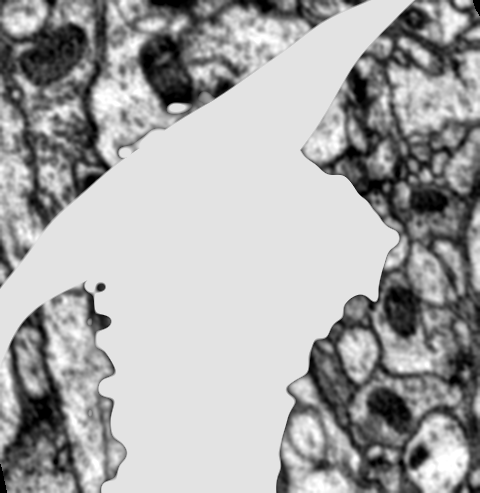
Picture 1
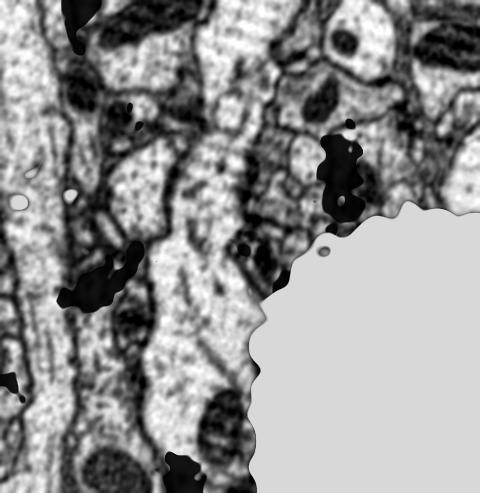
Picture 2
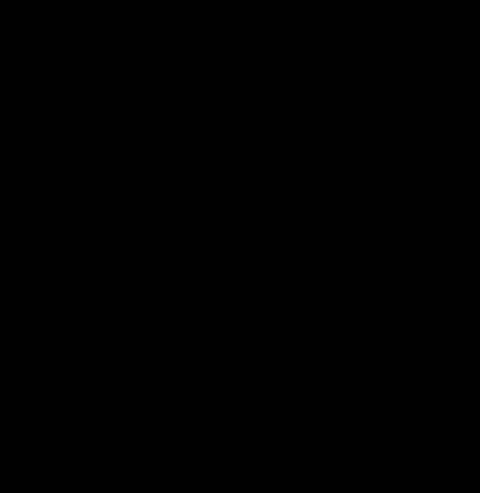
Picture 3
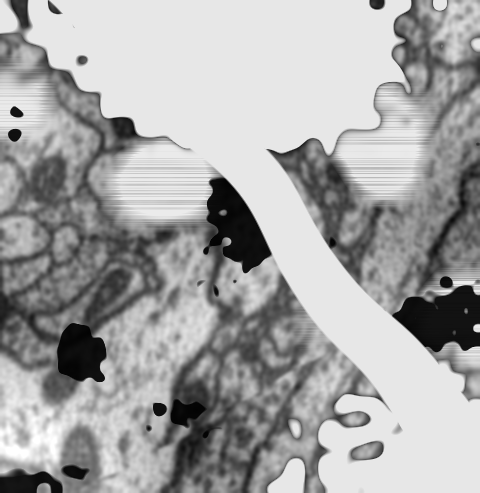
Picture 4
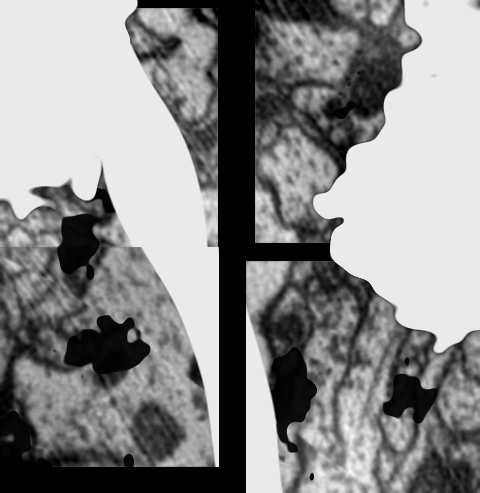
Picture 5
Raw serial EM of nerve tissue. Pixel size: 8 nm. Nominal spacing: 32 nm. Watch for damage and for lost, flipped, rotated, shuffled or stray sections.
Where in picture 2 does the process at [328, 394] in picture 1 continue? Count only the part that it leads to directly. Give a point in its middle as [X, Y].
[269, 153]

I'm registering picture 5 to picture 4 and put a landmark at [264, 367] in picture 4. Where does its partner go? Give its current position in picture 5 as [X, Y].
[349, 285]

